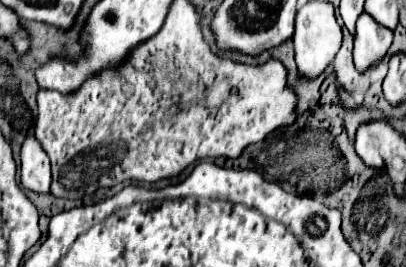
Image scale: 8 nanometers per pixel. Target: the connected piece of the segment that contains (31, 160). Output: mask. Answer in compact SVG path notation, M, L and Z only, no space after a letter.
M28 132L22 142L20 178L28 190L50 192L50 160L32 132Z

